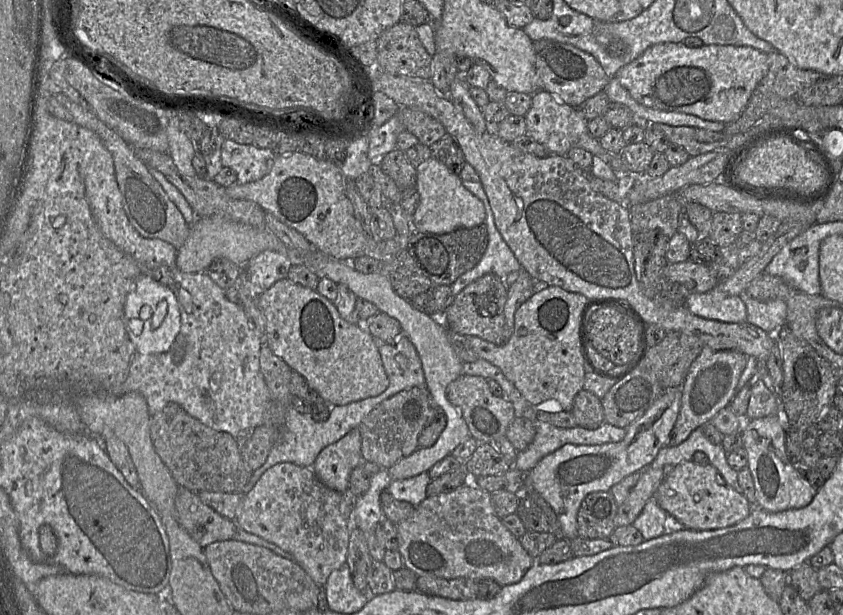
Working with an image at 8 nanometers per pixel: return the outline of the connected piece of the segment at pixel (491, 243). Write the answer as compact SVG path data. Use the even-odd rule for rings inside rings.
M462 179L464 187L480 199L485 207L485 225L488 232L488 245L478 264L456 279L450 285L454 295L457 295L467 285L476 279L494 274L500 277L505 284L505 278L514 271L522 270L521 265L507 243L498 231L489 200L480 181L466 181Z

